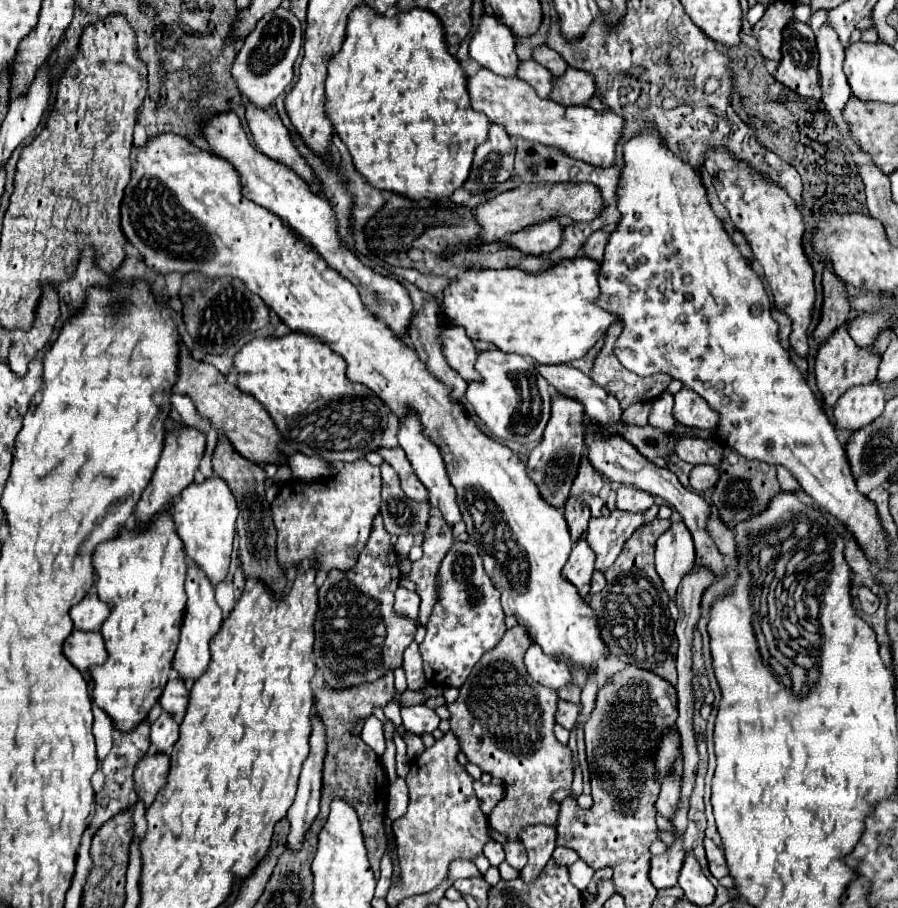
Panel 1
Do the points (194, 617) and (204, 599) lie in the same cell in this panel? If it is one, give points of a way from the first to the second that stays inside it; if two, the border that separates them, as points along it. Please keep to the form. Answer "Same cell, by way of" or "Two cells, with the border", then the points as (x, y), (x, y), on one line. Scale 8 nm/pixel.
Same cell, by way of (200, 608)

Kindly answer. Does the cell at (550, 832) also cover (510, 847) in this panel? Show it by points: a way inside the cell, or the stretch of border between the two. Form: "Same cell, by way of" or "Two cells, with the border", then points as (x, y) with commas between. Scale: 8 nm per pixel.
Two cells, with the border (520, 840), (521, 843), (523, 843), (523, 845), (525, 846), (525, 849), (528, 853), (528, 863), (527, 865), (525, 865), (525, 868), (520, 872)

